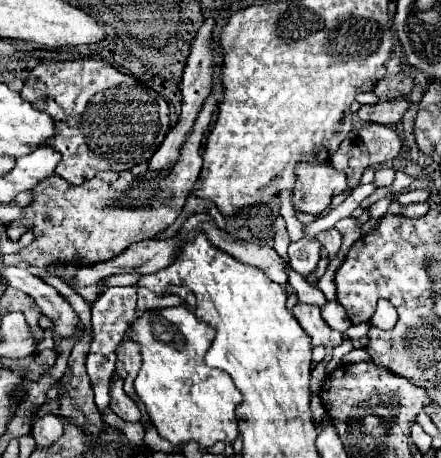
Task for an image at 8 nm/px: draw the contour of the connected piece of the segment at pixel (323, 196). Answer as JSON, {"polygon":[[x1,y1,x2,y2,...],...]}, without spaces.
{"polygon":[[296,164,296,184,292,190,292,206,296,212,322,214,334,196,346,190,346,176,330,164]]}

